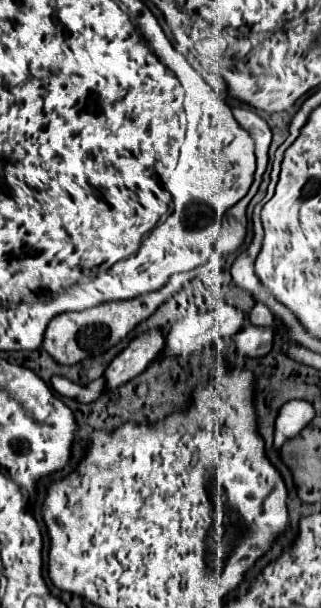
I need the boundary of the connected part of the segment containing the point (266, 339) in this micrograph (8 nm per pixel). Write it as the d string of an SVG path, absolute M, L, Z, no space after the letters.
M246 325L233 337L233 347L245 357L263 357L273 347L273 331L269 327Z

